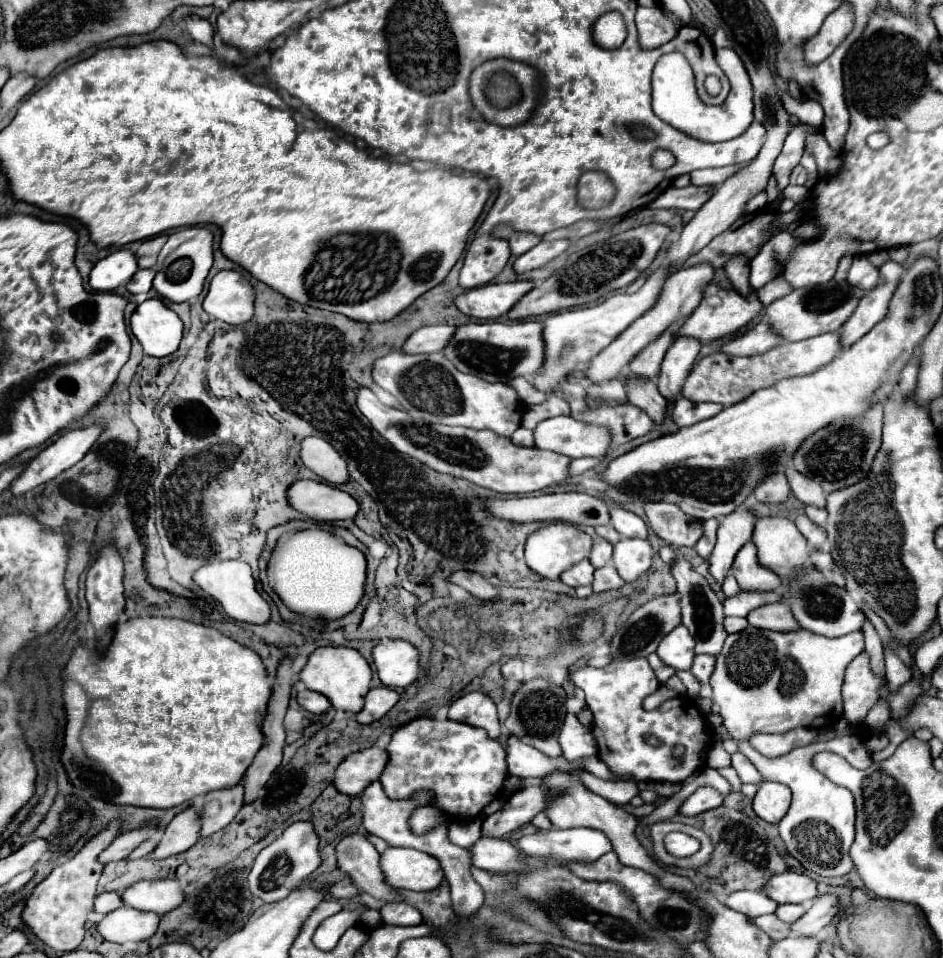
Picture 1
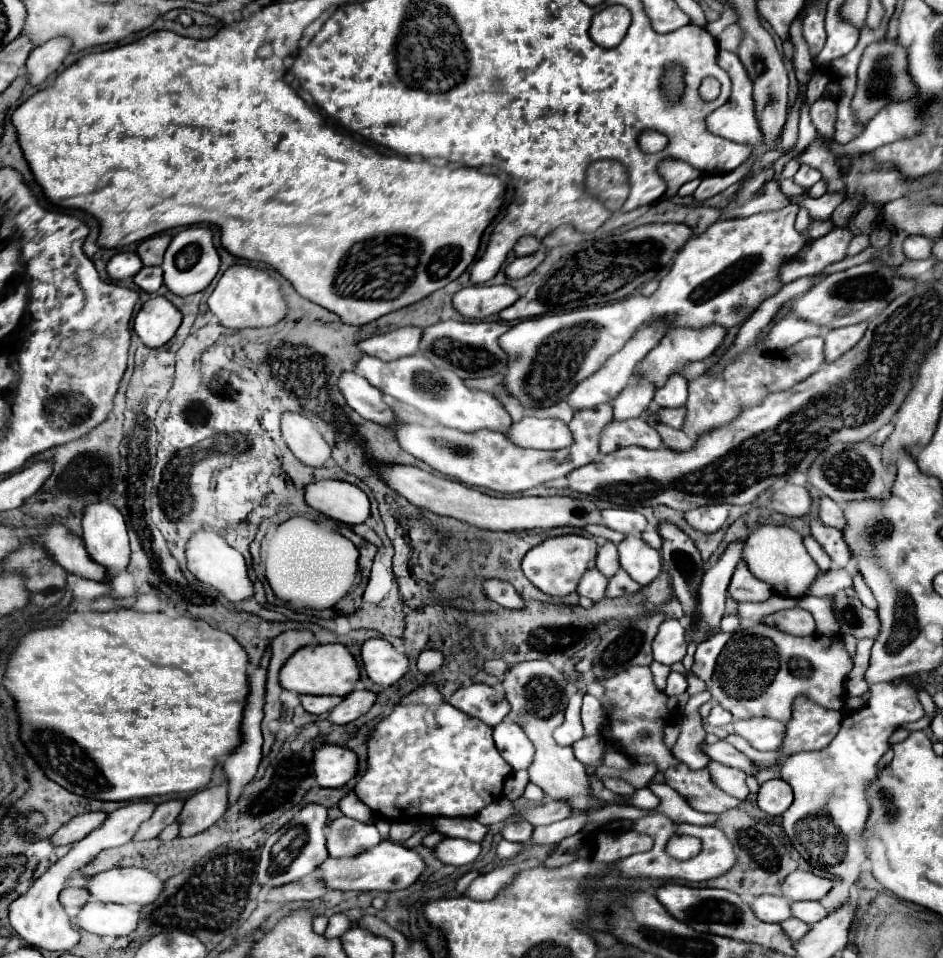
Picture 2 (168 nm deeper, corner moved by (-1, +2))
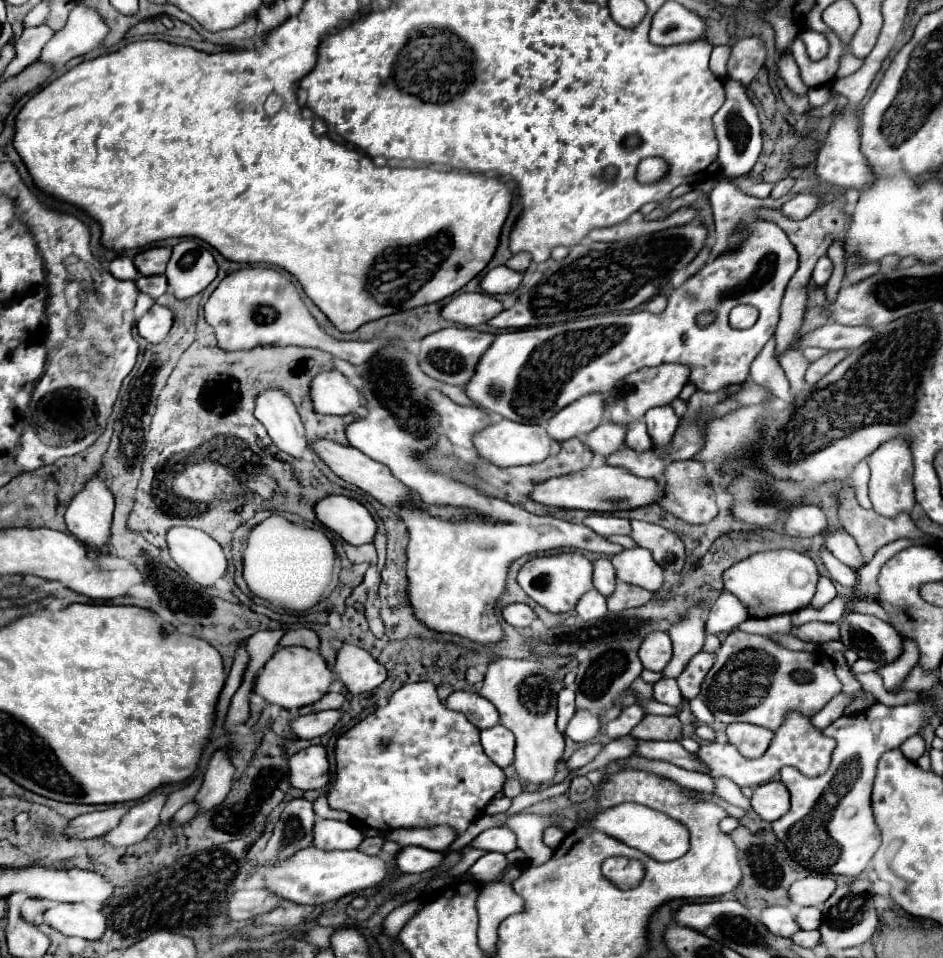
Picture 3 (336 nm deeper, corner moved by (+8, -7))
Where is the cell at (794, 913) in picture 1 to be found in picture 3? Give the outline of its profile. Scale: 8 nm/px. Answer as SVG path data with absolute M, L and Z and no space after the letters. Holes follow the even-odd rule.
M803 908L797 916L797 922L803 930L817 930L821 924L821 910L819 908Z

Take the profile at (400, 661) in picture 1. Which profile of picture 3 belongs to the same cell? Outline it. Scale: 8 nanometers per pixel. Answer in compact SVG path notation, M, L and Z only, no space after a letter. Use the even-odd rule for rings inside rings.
M351 644L341 646L333 670L351 694L373 690L387 678L387 670L367 650Z

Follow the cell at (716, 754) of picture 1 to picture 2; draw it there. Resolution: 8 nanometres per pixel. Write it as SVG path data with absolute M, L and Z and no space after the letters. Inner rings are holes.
M708 763L708 767L716 785L720 785L726 793L730 793L736 799L746 799L748 795L748 787L744 783L746 775L740 769L726 767L724 763Z

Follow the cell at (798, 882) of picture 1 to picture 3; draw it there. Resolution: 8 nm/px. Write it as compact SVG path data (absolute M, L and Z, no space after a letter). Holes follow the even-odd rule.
M807 876L789 888L789 898L799 906L819 906L835 892L835 888L837 884L833 878Z

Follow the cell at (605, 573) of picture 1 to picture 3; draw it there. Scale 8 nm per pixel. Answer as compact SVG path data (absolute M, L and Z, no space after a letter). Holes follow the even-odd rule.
M619 582L613 596L607 598L607 606L609 606L611 612L621 612L625 608L645 606L651 598L653 598L653 592L625 584L625 582Z

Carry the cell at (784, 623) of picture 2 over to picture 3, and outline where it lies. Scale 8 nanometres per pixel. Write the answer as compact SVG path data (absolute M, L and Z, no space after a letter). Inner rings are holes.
M809 622L805 626L793 628L791 634L805 640L805 642L813 642L813 644L825 644L831 640L837 640L837 632L839 632L839 624L825 624L825 622Z

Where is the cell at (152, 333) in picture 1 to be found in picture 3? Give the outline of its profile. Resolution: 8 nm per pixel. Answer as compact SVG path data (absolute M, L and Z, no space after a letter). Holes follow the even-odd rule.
M153 304L149 308L149 312L139 320L137 330L139 330L139 334L147 342L157 344L157 342L161 342L169 334L171 326L173 326L173 314L171 314L171 310L165 308L165 306Z

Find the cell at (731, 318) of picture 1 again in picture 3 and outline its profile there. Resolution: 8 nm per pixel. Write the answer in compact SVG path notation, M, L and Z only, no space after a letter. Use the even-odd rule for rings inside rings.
M663 364L659 368L643 368L635 374L629 374L611 390L611 394L605 396L605 414L607 414L605 418L625 426L641 422L647 410L657 406L669 406L681 394L687 376L689 376L689 368L681 364Z

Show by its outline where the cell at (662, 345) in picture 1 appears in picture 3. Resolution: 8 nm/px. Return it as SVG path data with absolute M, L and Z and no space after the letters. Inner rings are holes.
M605 422L605 424L597 426L593 432L585 434L585 436L583 436L583 444L585 444L595 456L601 456L601 458L605 460L609 454L613 454L617 448L623 446L623 442L625 442L625 432L627 432L627 426Z

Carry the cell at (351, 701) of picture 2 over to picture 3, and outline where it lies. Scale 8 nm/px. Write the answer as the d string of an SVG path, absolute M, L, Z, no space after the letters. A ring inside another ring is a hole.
M325 710L325 712L307 714L307 716L295 716L289 726L297 738L311 740L311 738L317 738L329 732L337 724L341 714L343 710Z

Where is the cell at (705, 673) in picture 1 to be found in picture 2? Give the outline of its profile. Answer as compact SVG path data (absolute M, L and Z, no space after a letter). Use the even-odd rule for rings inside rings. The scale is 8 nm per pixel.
M716 633L712 639L700 643L700 647L696 649L694 655L694 665L692 665L692 673L696 677L700 677L702 681L708 681L714 673L714 665L716 665L716 657L720 655L722 647L726 645L726 641L730 639L730 633Z

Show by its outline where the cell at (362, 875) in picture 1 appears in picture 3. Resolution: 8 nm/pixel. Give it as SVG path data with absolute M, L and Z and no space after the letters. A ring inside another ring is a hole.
M317 820L313 826L313 846L325 850L353 850L363 840L359 828L339 820Z

